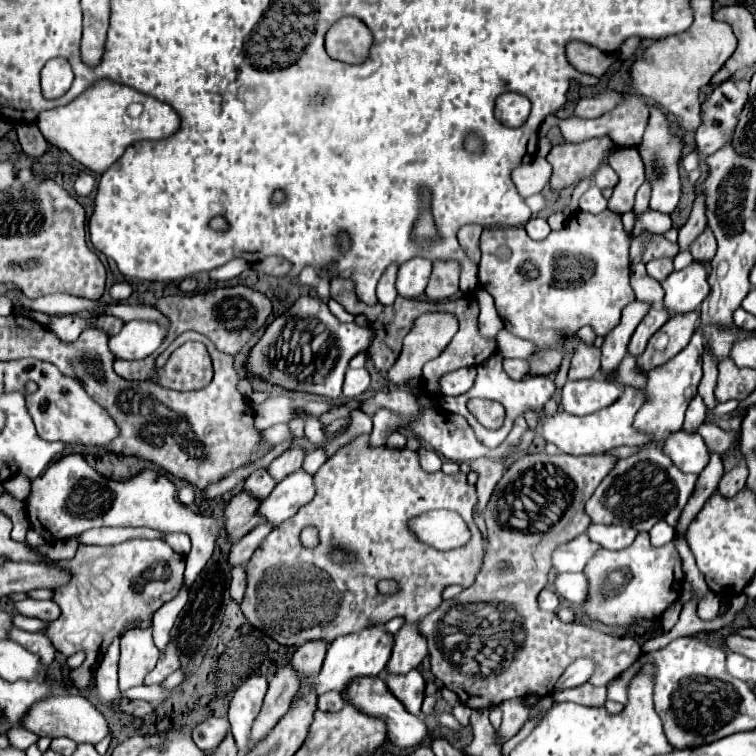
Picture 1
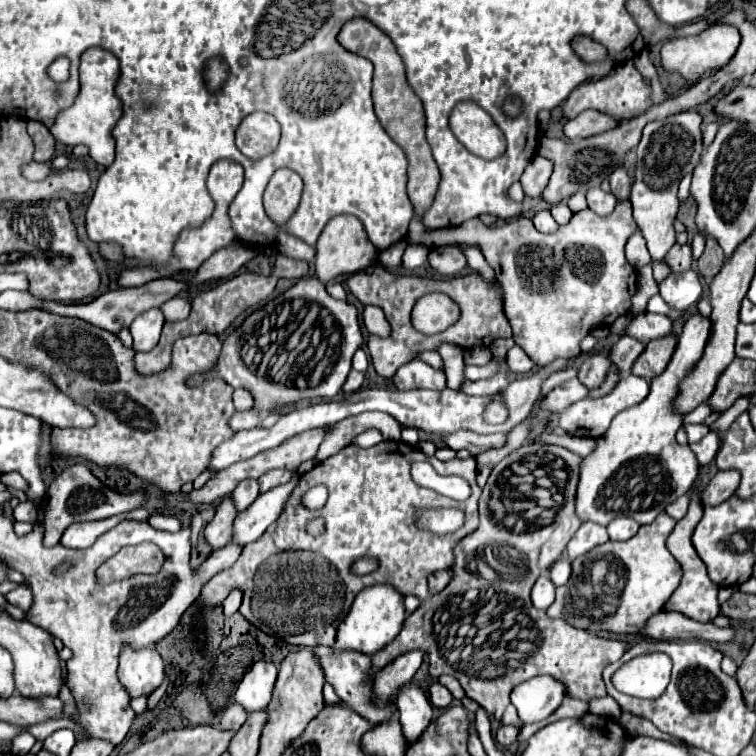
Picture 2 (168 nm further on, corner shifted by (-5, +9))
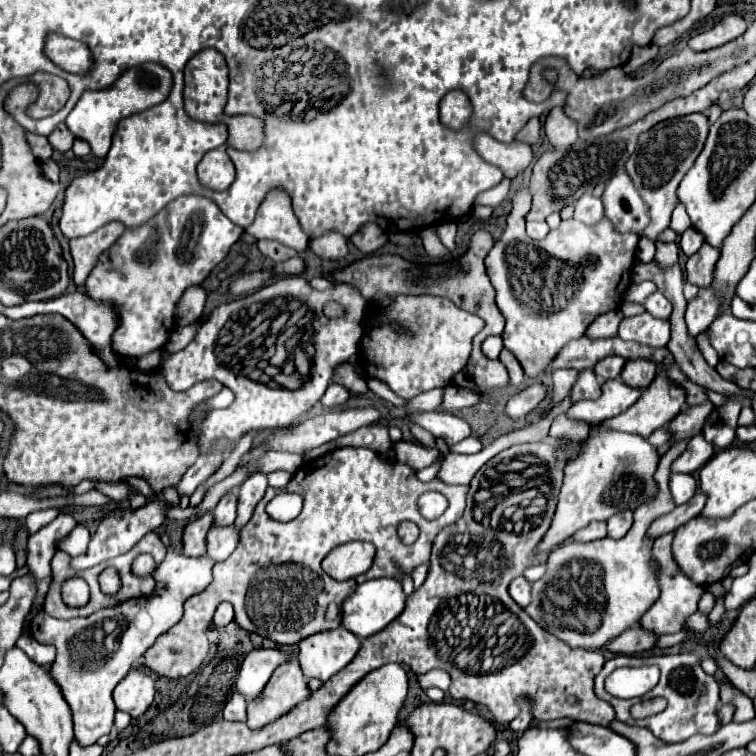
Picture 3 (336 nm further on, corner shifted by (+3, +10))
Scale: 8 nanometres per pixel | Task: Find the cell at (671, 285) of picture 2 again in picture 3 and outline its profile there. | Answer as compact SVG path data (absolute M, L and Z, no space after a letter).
M658 290L654 294L650 294L650 298L644 300L644 308L646 312L650 312L654 318L670 318L672 312L672 304L670 300Z

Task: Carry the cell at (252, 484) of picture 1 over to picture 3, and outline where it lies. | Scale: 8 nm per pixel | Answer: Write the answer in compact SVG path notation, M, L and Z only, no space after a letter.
M228 492L220 498L218 506L214 508L214 524L220 524L220 526L226 526L226 524L232 524L234 518L236 518L236 506L238 506L238 496L234 492Z

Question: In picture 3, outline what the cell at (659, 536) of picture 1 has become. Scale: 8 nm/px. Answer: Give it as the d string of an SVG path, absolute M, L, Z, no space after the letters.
M674 472L670 474L670 494L674 504L686 504L696 492L696 480L690 474Z

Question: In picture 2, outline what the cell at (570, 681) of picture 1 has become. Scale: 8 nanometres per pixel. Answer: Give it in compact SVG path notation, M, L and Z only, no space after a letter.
M548 675L532 677L512 691L512 705L518 709L522 723L536 723L560 707L564 691L562 683Z

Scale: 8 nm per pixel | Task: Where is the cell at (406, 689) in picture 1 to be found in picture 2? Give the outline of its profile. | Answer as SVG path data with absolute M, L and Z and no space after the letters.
M414 683L400 689L398 699L396 699L396 707L398 707L398 715L400 715L402 733L406 737L408 747L410 747L420 739L420 735L430 725L432 707L428 703L426 693L420 687L416 687Z

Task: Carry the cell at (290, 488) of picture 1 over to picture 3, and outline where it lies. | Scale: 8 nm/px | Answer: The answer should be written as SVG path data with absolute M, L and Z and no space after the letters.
M230 524L230 526L212 526L208 532L208 556L214 562L226 560L238 546L238 534L240 528Z

